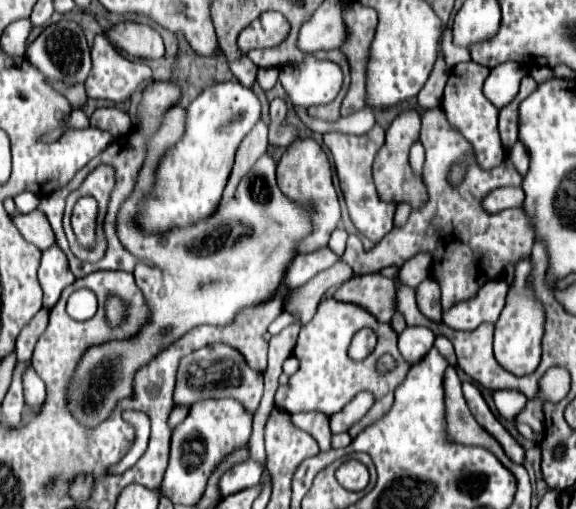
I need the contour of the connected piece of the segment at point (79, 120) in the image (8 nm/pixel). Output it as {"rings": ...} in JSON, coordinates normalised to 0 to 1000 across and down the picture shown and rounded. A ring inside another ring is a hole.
{"rings":[[[127,216],[127,224],[120,228],[120,248],[151,251],[155,248],[155,228],[144,216]]]}

